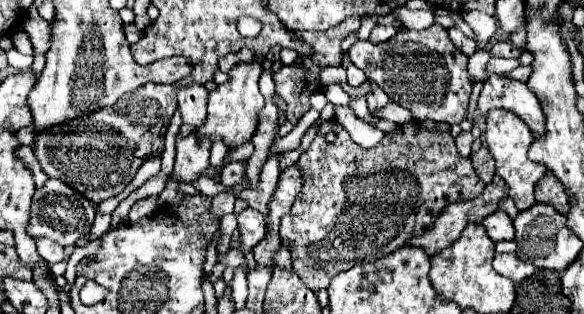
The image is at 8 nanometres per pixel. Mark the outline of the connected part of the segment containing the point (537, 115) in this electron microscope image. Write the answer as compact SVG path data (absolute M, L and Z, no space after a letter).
M492 73L482 85L478 97L478 111L486 115L494 107L504 107L516 113L522 121L526 121L532 133L544 131L544 115L538 105L538 99L534 97L534 93L528 91L526 83L522 81L514 81L506 75Z

